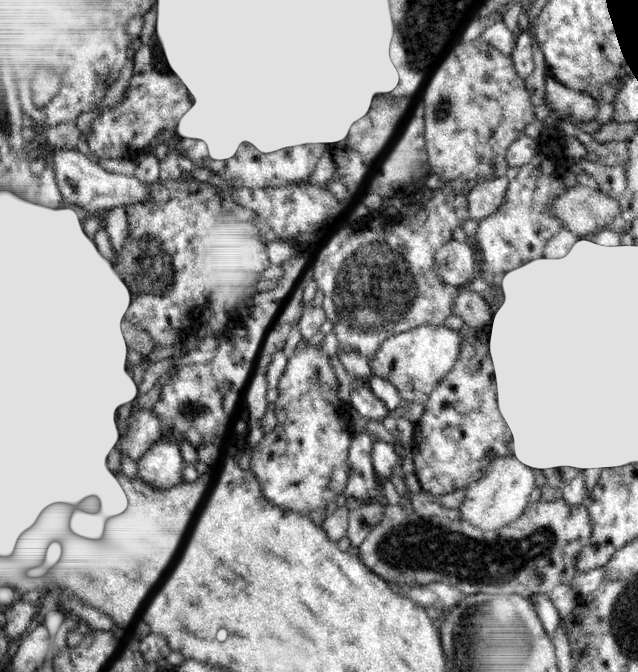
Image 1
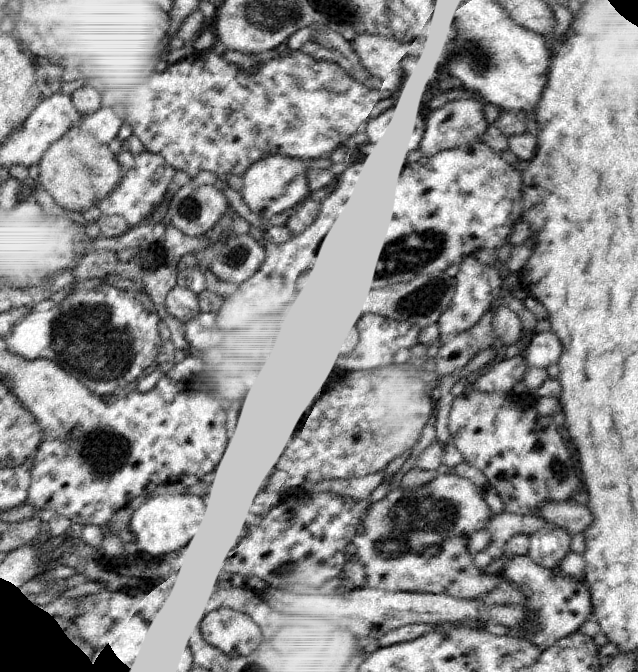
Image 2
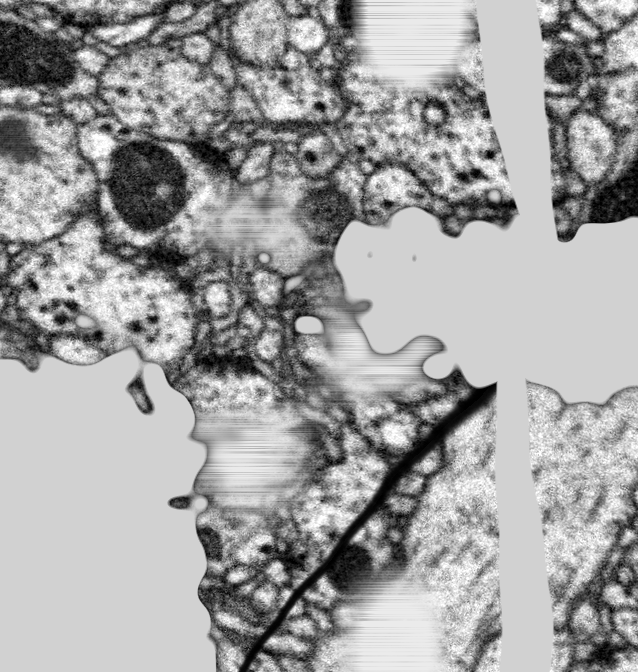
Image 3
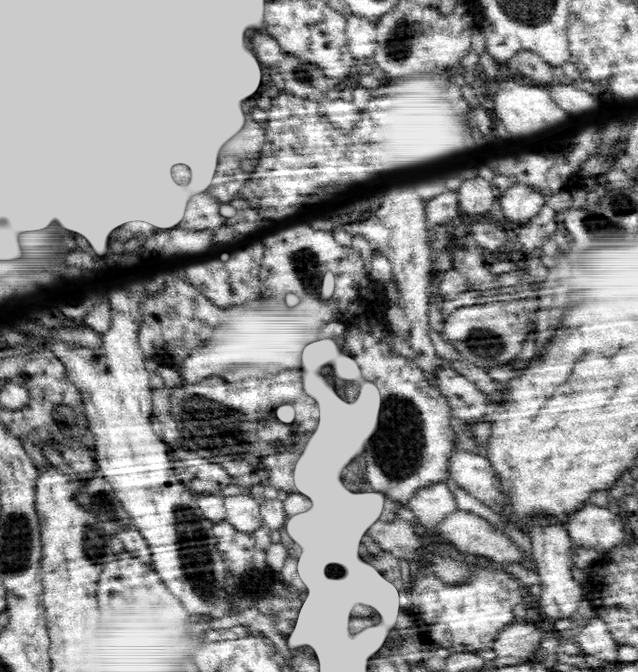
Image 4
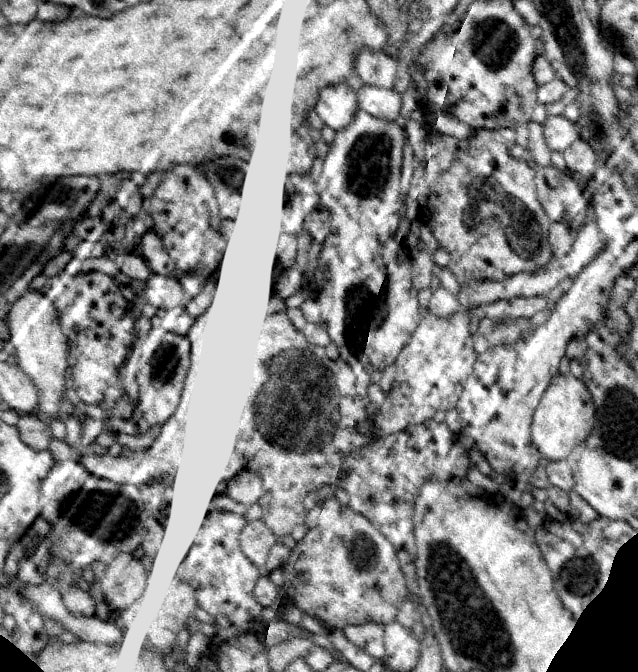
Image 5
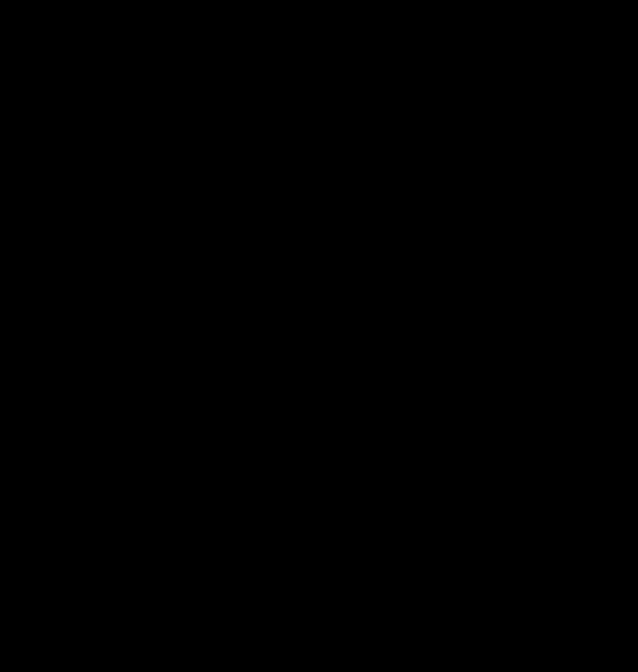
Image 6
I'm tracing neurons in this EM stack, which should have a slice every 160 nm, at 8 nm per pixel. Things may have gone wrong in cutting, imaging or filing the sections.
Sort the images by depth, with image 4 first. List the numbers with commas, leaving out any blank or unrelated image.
4, 5, 1, 3, 2

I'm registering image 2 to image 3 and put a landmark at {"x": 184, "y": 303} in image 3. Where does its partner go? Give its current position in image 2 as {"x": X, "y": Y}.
{"x": 188, "y": 396}

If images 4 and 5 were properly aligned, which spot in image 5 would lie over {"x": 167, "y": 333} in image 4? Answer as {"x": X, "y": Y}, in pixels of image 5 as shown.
{"x": 518, "y": 329}

